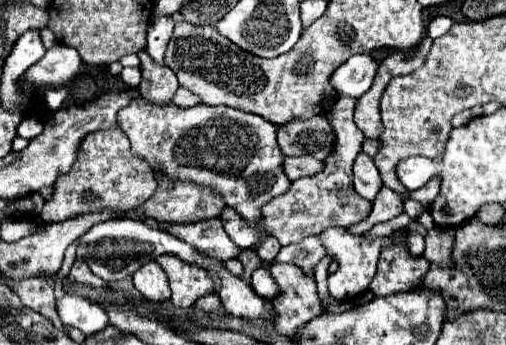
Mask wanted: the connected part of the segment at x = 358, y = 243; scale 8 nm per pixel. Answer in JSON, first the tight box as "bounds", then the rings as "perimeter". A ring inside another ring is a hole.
{"bounds":[318,226,424,300],"perimeter":[[[330,226],[328,230],[324,230],[318,236],[318,240],[326,248],[326,256],[330,256],[332,260],[338,262],[338,270],[328,274],[328,290],[338,300],[352,300],[352,298],[358,298],[360,294],[364,294],[364,290],[368,290],[372,278],[376,276],[376,264],[378,264],[378,258],[380,258],[380,250],[384,250],[384,246],[400,244],[400,246],[406,246],[406,250],[412,252],[414,256],[420,256],[424,252],[424,236],[420,236],[416,232],[410,232],[406,228],[394,232],[392,236],[382,236],[382,238],[368,240],[362,234],[352,234],[344,228]]]}

